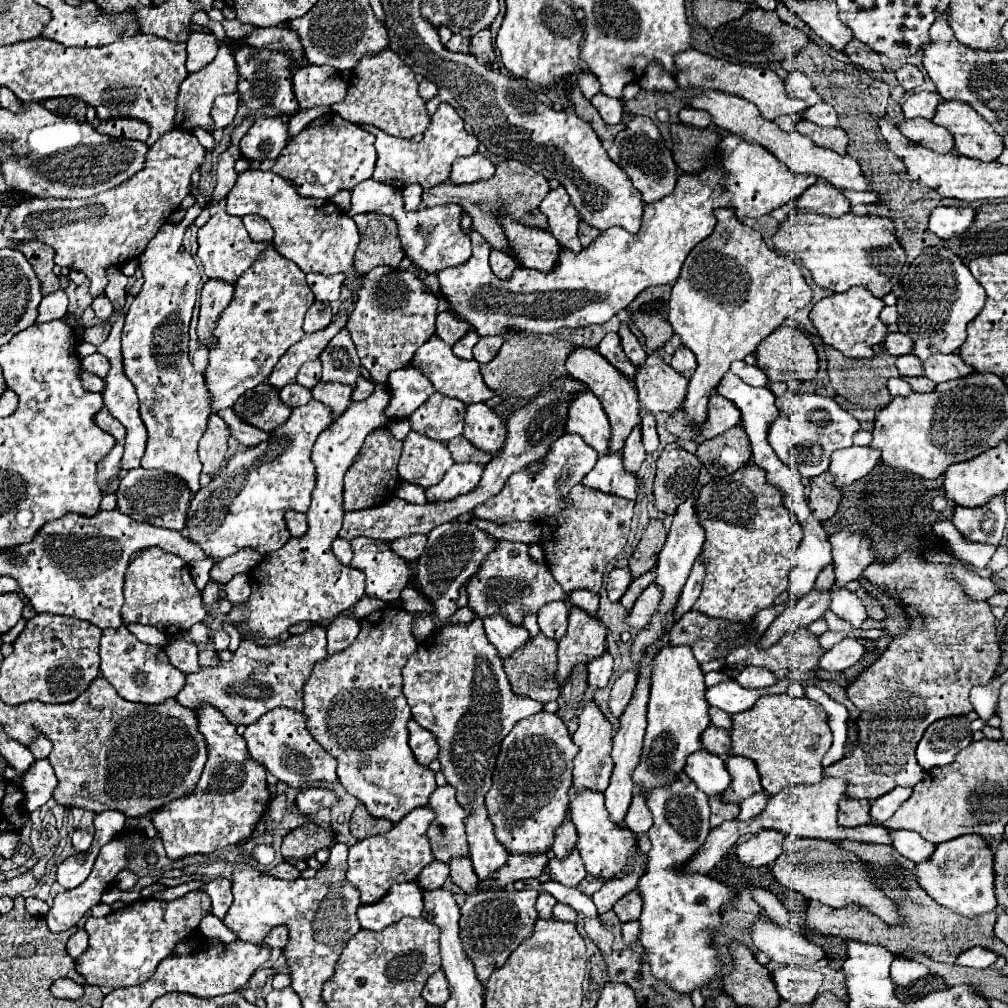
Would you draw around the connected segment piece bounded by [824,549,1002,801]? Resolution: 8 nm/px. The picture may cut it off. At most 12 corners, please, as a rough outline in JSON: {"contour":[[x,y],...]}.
{"contour":[[904,551],[862,573],[910,627],[846,687],[858,745],[824,777],[874,801],[1000,663],[994,615]]}

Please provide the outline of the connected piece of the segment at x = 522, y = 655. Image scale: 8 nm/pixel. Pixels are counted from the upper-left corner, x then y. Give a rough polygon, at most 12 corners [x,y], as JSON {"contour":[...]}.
{"contour":[[538,633],[502,659],[514,695],[558,699],[558,641]]}

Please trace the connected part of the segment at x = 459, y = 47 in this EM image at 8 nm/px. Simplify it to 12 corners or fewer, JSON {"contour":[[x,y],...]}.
{"contour":[[452,35],[446,49],[456,53],[468,53],[470,39]]}

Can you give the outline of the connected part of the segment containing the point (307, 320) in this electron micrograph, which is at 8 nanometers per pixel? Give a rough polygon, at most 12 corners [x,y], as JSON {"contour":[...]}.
{"contour":[[314,301],[304,317],[304,331],[316,333],[332,321],[328,303]]}

